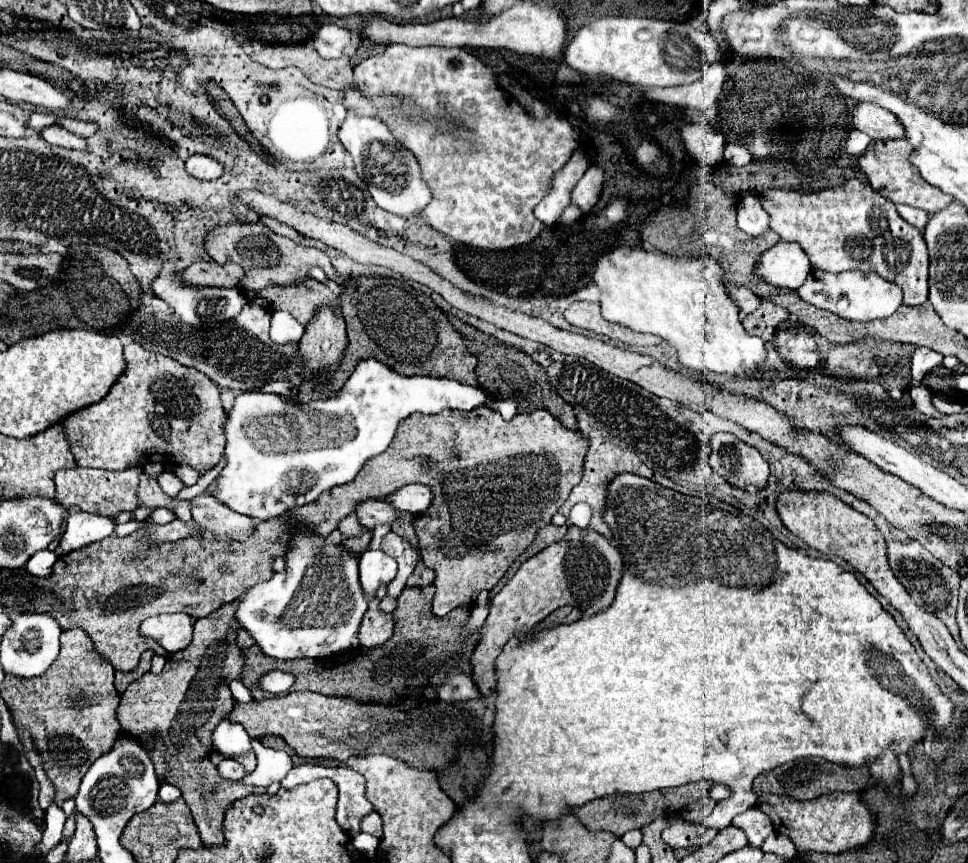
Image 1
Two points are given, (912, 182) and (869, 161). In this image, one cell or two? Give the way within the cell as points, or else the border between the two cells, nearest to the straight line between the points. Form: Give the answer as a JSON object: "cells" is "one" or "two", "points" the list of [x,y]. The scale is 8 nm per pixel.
{"cells":"one","points":[[907,185],[891,168],[881,166]]}

